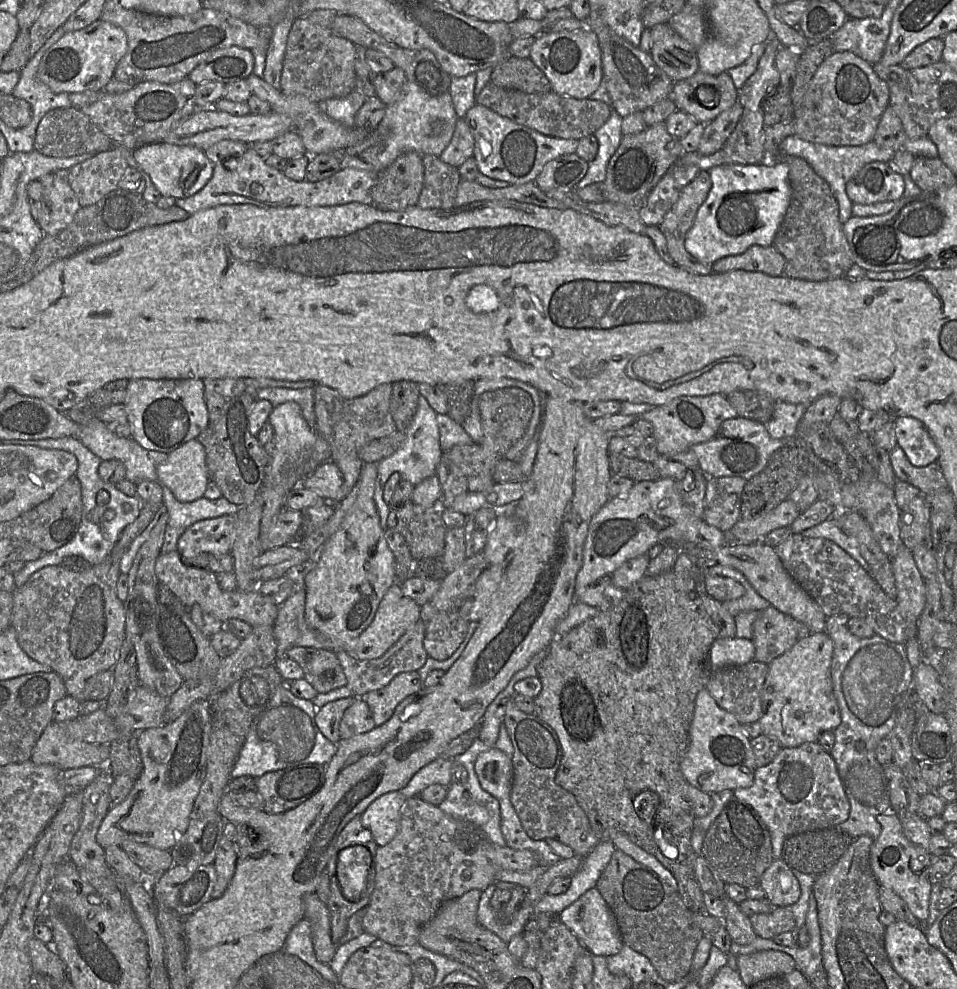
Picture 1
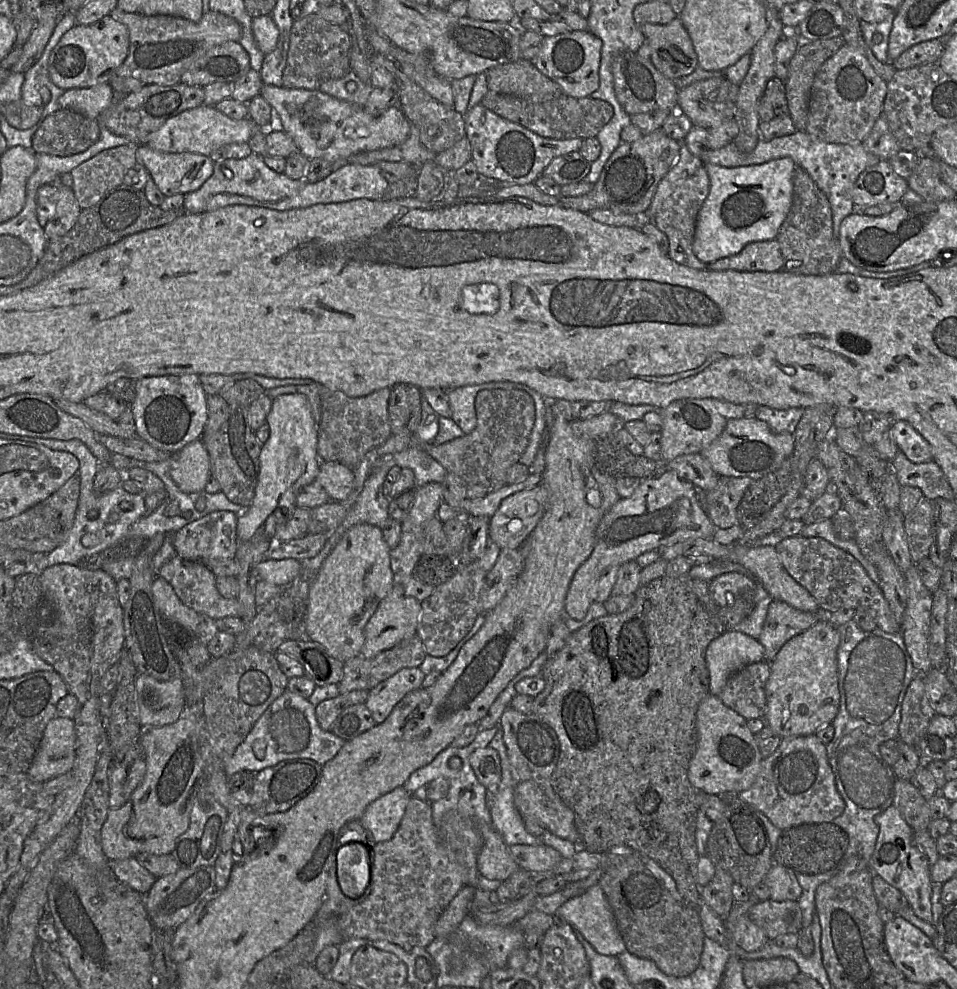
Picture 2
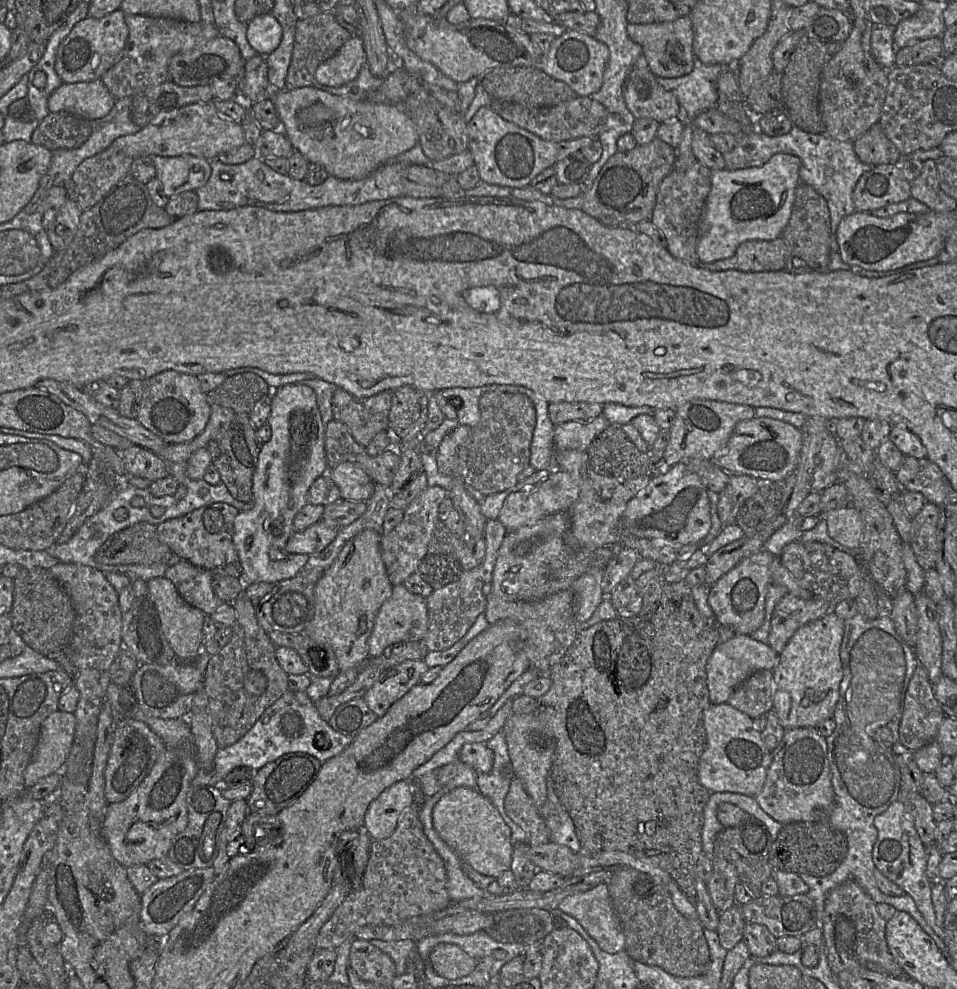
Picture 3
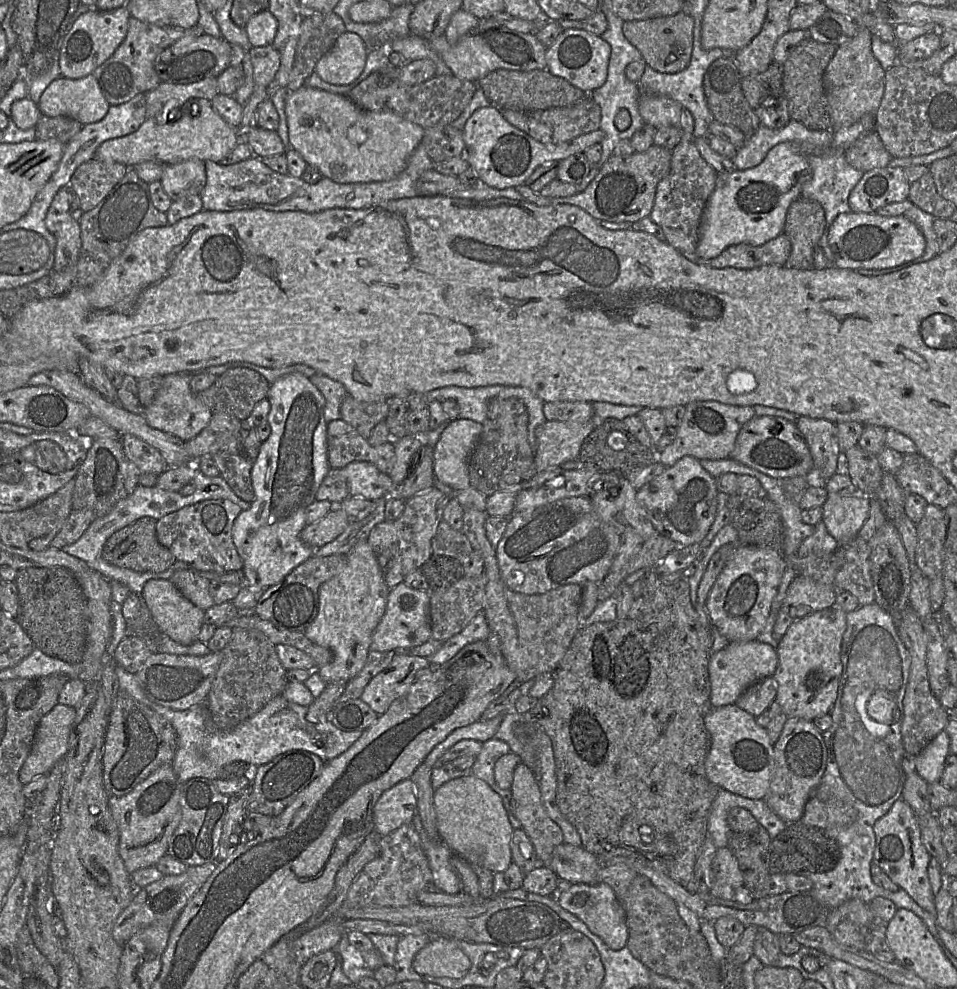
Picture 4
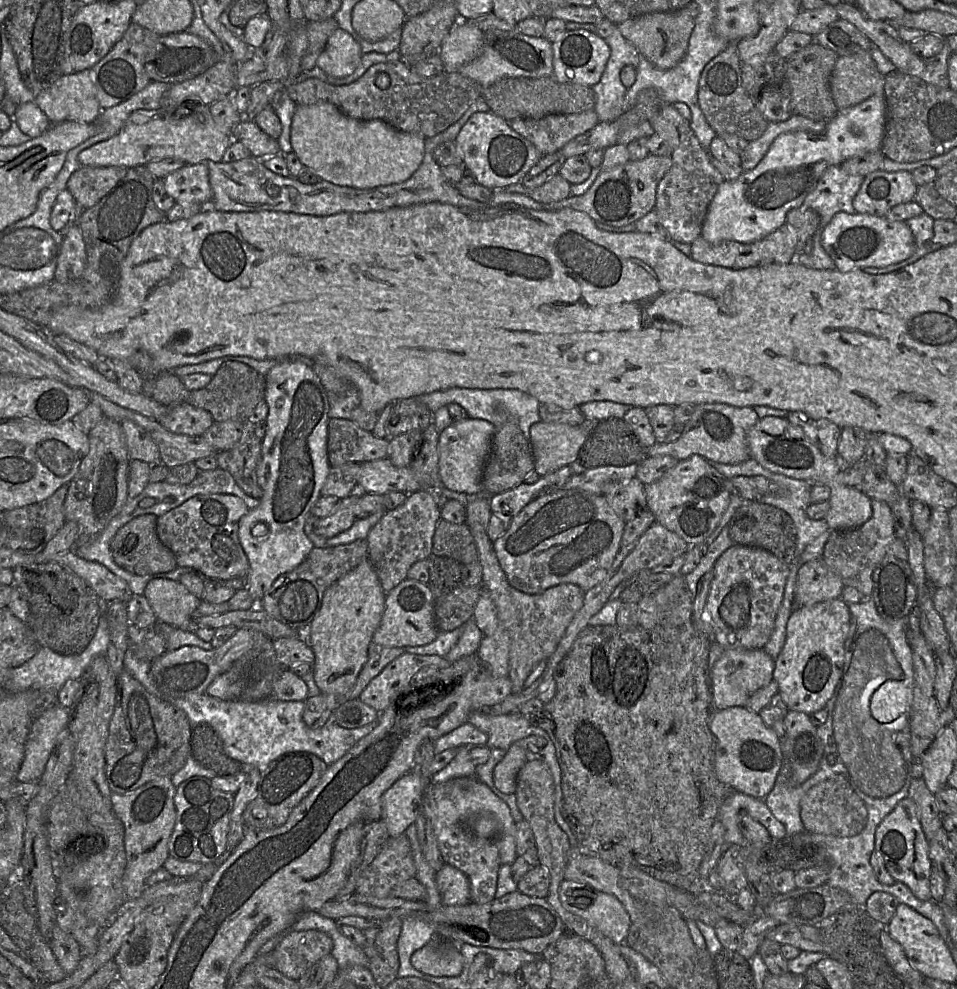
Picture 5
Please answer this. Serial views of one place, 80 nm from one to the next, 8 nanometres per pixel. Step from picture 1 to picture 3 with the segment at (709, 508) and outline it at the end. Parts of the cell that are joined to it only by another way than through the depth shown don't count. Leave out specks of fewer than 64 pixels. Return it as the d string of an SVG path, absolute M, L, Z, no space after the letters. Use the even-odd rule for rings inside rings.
M730 475L726 487L719 493L717 515L724 526L735 523L741 505L759 489L756 478L748 475Z

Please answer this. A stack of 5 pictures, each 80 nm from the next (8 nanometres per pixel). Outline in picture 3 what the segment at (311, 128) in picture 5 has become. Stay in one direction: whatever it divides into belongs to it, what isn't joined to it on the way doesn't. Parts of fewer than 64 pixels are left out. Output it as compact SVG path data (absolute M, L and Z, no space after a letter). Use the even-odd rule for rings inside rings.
M313 86L275 91L271 97L280 119L281 131L287 136L294 150L299 151L310 164L322 166L329 175L338 179L363 179L419 143L415 123L393 103L349 99Z

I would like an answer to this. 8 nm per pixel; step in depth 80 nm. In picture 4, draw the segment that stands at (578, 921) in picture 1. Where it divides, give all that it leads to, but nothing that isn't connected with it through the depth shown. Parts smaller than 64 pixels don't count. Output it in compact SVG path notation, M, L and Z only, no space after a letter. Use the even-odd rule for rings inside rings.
M606 883L565 884L557 893L557 901L564 910L580 919L593 934L599 936L612 950L620 950L627 945L628 929L625 911L620 899Z

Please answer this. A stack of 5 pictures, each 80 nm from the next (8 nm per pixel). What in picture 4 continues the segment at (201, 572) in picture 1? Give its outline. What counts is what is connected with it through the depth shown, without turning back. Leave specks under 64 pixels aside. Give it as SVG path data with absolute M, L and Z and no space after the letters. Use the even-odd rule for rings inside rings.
M192 568L177 570L169 580L200 609L206 610L215 604L209 593L210 581Z

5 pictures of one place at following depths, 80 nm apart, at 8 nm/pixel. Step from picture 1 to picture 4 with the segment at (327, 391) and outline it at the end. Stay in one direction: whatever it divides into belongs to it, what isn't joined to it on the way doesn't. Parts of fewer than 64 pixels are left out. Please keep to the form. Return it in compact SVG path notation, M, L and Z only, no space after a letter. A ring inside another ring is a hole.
M347 395L340 406L340 419L351 425L363 438L368 439L373 428L386 420L388 410L388 400L366 403Z

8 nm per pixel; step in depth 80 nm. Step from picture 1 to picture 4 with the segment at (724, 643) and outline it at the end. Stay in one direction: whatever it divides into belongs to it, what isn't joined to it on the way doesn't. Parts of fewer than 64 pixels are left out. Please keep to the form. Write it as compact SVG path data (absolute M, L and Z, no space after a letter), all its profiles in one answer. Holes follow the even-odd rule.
M752 641L729 642L709 660L710 698L712 708L735 704L740 695L752 684L772 677L778 665L777 649L769 644Z

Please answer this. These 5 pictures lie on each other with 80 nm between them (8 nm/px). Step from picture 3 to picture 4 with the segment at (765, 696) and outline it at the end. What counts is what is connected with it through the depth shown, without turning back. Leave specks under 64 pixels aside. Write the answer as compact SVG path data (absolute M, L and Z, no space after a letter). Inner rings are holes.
M766 677L748 687L735 705L757 717L769 709L775 698L776 683L772 677Z

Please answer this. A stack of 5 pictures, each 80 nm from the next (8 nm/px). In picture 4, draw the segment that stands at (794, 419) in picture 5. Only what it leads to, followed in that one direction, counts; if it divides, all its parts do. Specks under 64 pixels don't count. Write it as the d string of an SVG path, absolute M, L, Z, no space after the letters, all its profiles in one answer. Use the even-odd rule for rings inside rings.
M800 416L796 427L807 443L813 459L813 470L807 476L825 483L843 469L843 455L839 448L836 424L825 419Z

